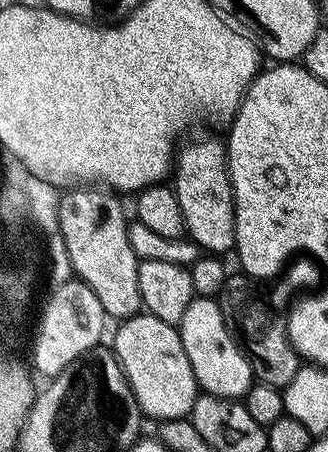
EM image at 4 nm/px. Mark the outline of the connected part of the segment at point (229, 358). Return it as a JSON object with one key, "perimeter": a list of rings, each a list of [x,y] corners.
{"perimeter":[[[215,297],[192,299],[189,309],[185,309],[185,317],[181,317],[177,326],[181,345],[185,345],[185,357],[189,357],[189,365],[193,365],[200,392],[239,401],[251,390],[253,376],[249,361],[241,357],[241,349],[237,349],[237,341],[233,341],[228,316],[223,316],[219,301]]]}

